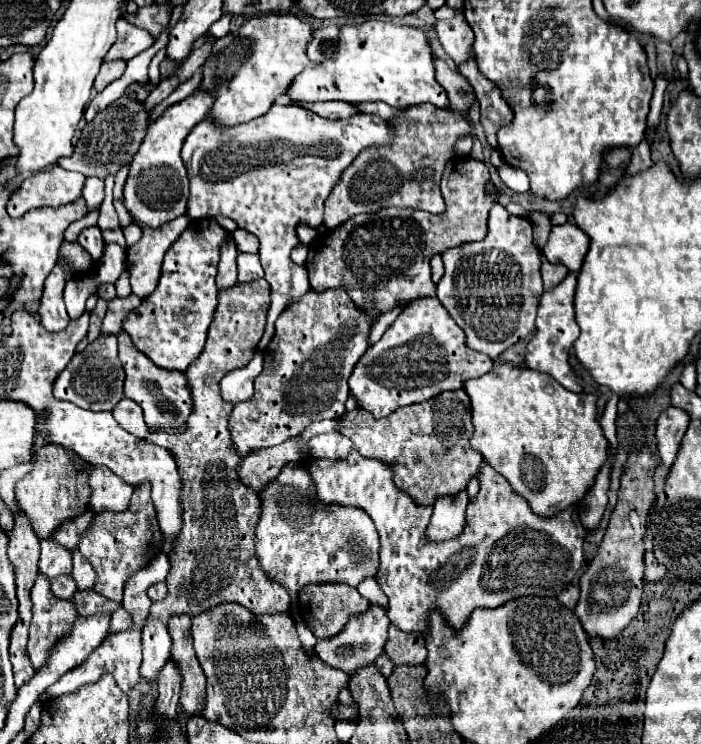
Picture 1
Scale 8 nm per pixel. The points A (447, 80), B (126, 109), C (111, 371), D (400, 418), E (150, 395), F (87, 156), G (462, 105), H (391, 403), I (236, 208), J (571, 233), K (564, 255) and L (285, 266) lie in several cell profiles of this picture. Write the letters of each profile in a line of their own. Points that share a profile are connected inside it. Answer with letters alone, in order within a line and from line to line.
A G
B F
C
D
E
H
I L
J K

